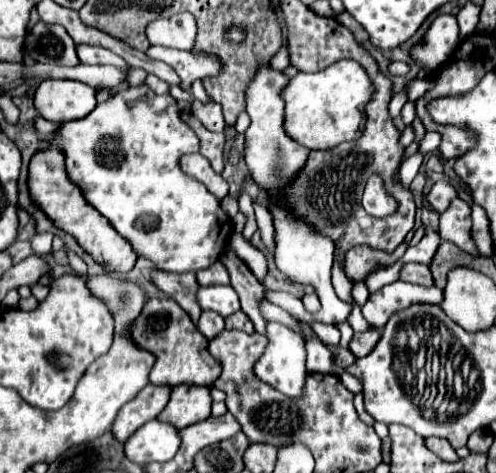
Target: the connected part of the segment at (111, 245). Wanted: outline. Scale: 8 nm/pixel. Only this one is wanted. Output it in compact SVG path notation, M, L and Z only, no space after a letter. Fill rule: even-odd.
M42 147L42 151L34 153L34 157L30 159L30 165L28 165L28 193L30 193L30 199L46 213L46 217L50 221L58 229L72 235L76 239L76 243L88 255L92 255L92 259L98 265L106 267L106 271L128 273L134 267L136 253L132 251L130 243L126 239L122 239L92 205L86 203L80 189L68 179L66 169L64 169L64 155L60 149Z

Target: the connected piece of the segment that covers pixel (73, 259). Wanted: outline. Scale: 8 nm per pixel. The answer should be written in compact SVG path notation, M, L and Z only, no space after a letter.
M66 247L64 249L67 253L69 264L72 267L72 269L80 276L86 275L87 274L87 265L84 263L84 261L82 261L82 259L80 259L70 249L68 249Z

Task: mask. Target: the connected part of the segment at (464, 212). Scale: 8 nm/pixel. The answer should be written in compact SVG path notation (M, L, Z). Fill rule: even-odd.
M452 199L450 207L440 213L440 227L438 233L444 241L452 241L460 249L478 255L472 239L470 239L470 205L462 199Z

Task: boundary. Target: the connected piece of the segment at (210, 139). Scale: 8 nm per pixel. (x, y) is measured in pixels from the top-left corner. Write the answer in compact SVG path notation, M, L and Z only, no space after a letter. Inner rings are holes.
M182 115L182 119L196 131L196 135L200 139L200 153L212 163L216 173L222 173L222 169L224 169L224 133L210 133L208 129L204 129L204 125L196 117Z

